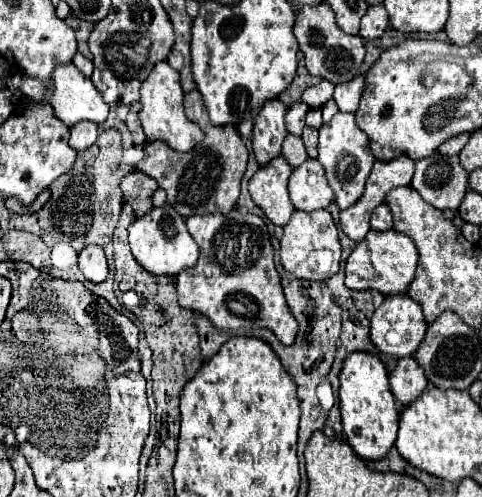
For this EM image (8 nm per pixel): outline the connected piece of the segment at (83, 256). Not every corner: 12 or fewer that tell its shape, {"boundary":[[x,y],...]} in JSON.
{"boundary":[[100,246],[78,254],[82,274],[92,282],[108,278],[108,264]]}

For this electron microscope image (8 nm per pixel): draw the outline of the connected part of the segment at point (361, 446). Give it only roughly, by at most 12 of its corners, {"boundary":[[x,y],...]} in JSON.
{"boundary":[[376,354],[340,372],[348,444],[364,460],[388,454],[398,412]]}

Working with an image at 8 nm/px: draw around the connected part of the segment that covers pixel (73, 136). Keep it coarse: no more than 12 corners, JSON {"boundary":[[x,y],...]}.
{"boundary":[[78,122],[70,128],[74,150],[92,146],[98,138],[94,122]]}

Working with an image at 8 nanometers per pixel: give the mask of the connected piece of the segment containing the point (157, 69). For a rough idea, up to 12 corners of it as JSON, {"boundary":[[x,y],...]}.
{"boundary":[[158,62],[142,82],[148,142],[188,152],[204,140],[182,106],[180,72]]}

